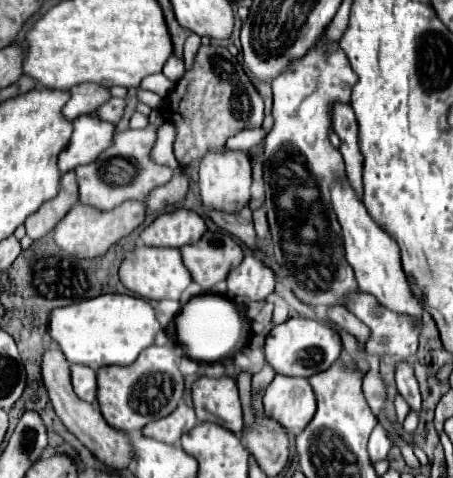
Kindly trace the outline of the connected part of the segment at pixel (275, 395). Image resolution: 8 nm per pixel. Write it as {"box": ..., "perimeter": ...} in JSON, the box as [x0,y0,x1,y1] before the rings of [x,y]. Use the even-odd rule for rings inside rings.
{"box":[263,375,315,431],"perimeter":[[[275,375],[263,395],[265,411],[285,431],[303,431],[315,415],[315,395],[307,379]]]}

